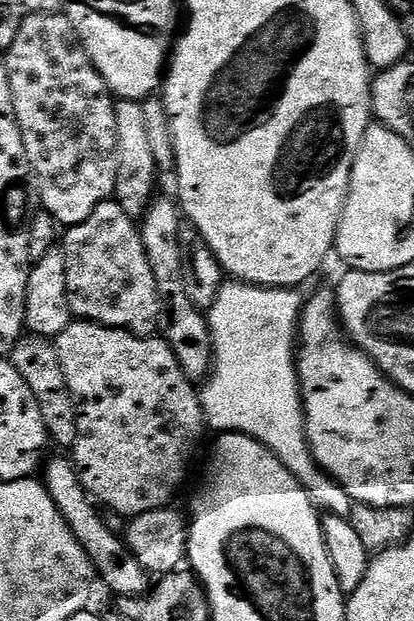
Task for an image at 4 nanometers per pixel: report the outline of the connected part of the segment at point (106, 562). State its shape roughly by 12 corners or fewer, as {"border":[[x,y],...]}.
{"border":[[69,457],[44,485],[77,545],[114,594],[142,596],[152,578],[98,516]]}

